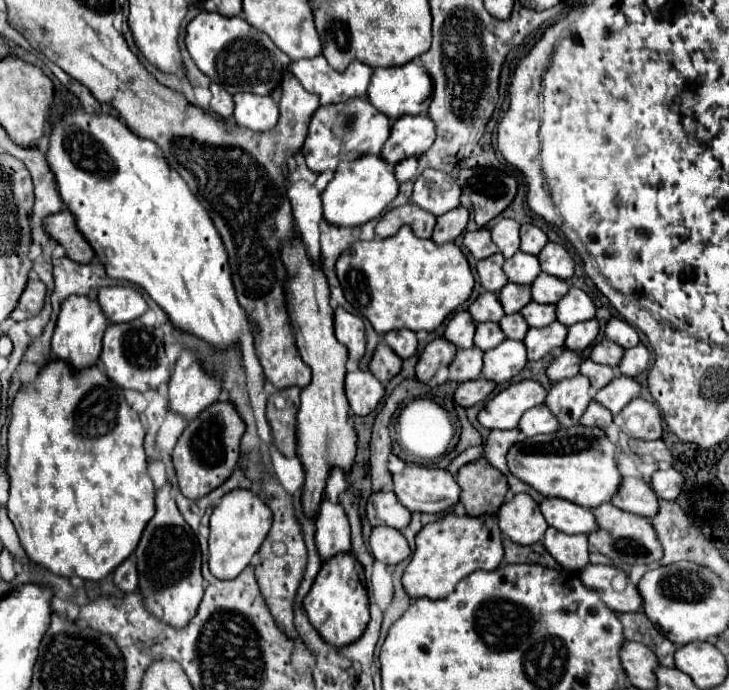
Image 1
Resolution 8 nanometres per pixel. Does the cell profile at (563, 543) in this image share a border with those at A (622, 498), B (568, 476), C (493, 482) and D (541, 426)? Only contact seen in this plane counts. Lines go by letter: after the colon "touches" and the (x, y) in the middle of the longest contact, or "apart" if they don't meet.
A: apart
B: apart
C: apart
D: apart

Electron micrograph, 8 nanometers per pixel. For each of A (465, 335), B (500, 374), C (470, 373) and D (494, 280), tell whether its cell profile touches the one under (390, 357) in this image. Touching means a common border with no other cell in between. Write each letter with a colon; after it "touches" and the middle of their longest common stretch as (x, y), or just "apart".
A: apart
B: apart
C: apart
D: apart

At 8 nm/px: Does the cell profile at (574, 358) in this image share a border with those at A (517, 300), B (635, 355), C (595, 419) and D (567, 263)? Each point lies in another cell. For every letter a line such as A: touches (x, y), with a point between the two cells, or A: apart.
A: apart
B: apart
C: apart
D: apart

